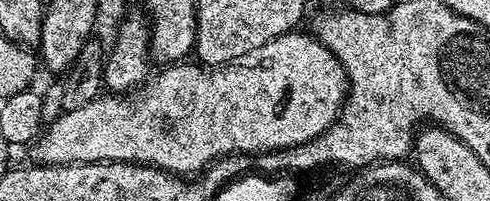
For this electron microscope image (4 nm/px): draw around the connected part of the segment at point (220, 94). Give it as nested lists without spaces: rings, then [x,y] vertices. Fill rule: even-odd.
[[[301,31],[271,38],[271,42],[259,46],[259,50],[247,54],[240,62],[213,67],[197,62],[170,63],[132,94],[102,94],[87,102],[87,106],[62,111],[61,117],[50,121],[32,145],[31,151],[37,159],[34,161],[43,165],[124,160],[152,164],[165,172],[189,178],[227,156],[268,154],[311,142],[336,124],[345,105],[347,81],[339,58],[319,43],[316,36]]]

